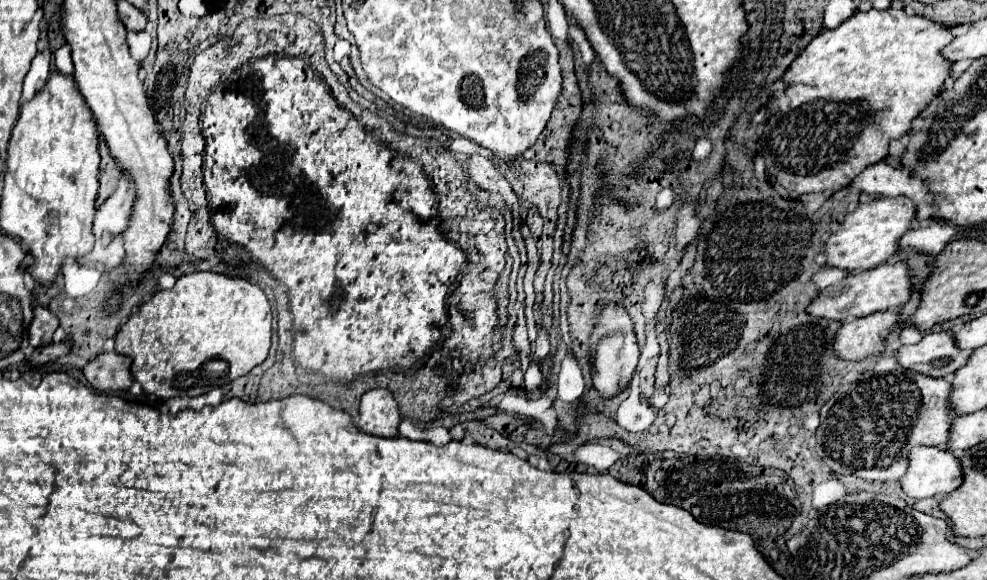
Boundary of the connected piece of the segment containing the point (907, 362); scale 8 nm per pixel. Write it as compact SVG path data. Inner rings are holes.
M950 330L926 334L918 344L902 346L896 356L900 366L934 378L954 374L970 358L958 348Z

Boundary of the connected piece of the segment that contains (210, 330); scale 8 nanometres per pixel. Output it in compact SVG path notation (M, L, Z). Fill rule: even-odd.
M192 272L192 274L184 274L176 280L176 286L170 288L170 290L158 290L152 294L152 298L144 304L138 306L138 312L132 314L128 318L126 324L122 324L122 328L118 330L116 334L116 352L118 354L128 354L132 358L132 378L136 382L140 382L140 386L144 388L146 394L154 394L158 398L192 398L192 396L200 396L200 394L206 394L210 392L212 388L220 388L224 386L224 382L232 382L236 380L238 376L244 376L248 374L254 366L262 364L268 356L268 350L272 346L272 310L270 310L270 302L266 298L266 294L262 292L260 286L254 286L250 284L248 280L244 278L238 278L238 276L226 276L226 274L216 274L216 272Z

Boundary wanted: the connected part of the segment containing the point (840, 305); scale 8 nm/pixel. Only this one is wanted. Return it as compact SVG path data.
M896 260L896 262L880 264L872 270L848 274L840 284L824 288L820 296L808 306L808 314L822 316L828 320L844 320L850 316L860 318L888 308L898 308L910 300L910 286L912 286L912 270L906 262Z

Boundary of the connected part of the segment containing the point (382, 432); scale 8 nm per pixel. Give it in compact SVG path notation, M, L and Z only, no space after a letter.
M376 388L362 396L358 428L374 436L398 436L400 410L390 390Z

